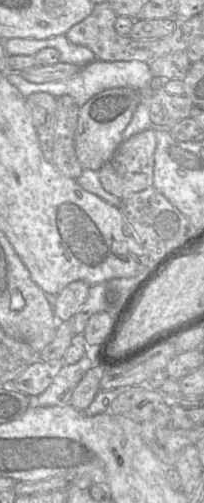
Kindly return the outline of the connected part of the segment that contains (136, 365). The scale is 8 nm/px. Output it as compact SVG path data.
M175 340L162 344L138 359L107 369L100 382L100 391L140 386L155 372L165 370L177 355Z

